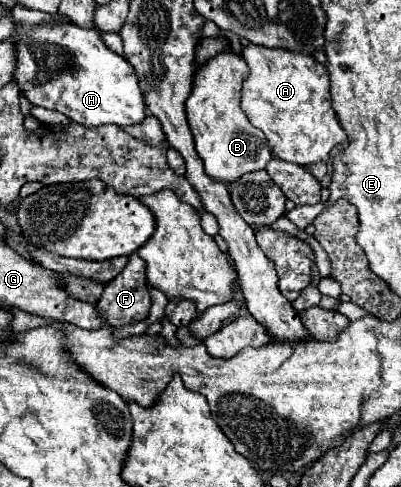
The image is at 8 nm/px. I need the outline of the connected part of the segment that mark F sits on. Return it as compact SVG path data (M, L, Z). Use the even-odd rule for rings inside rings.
M138 253L128 255L124 271L114 277L114 281L106 283L96 311L114 329L148 317L150 295L146 287L146 265Z

